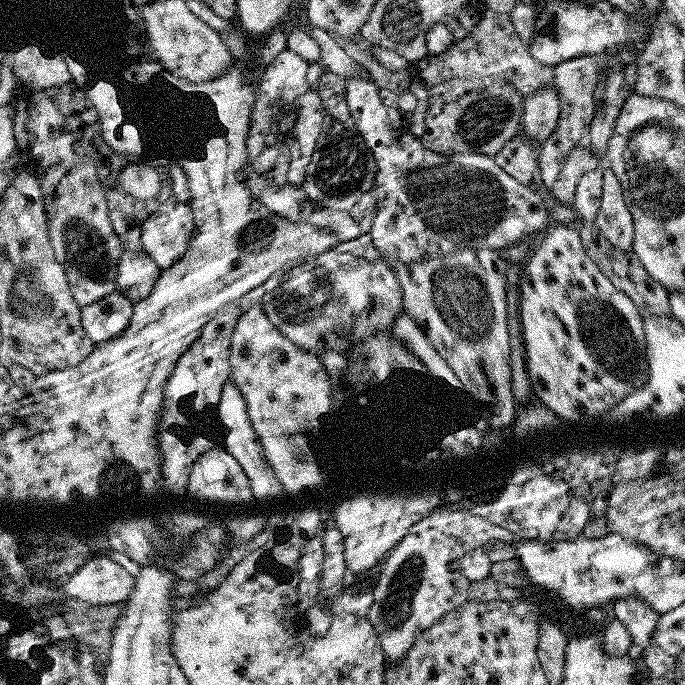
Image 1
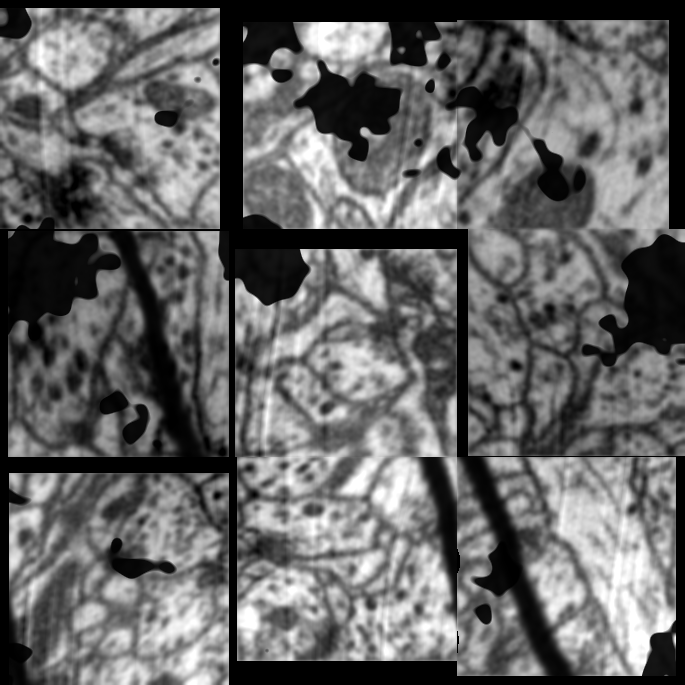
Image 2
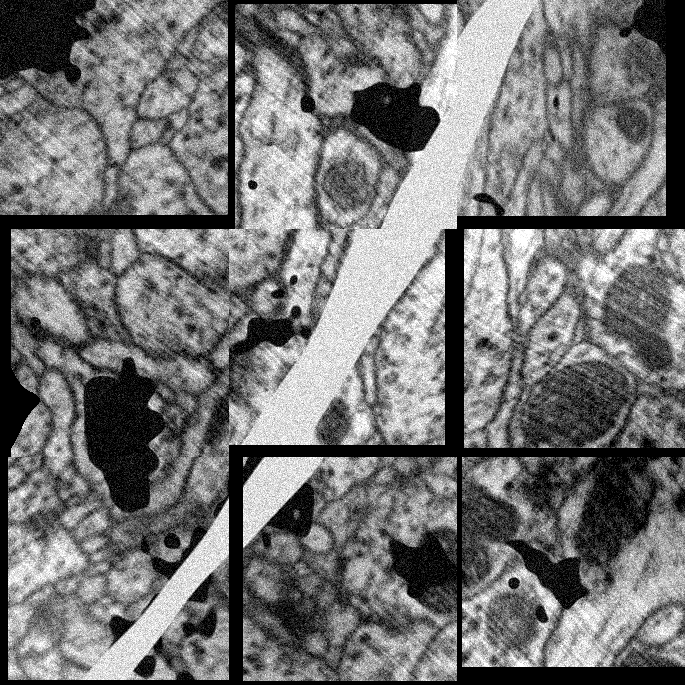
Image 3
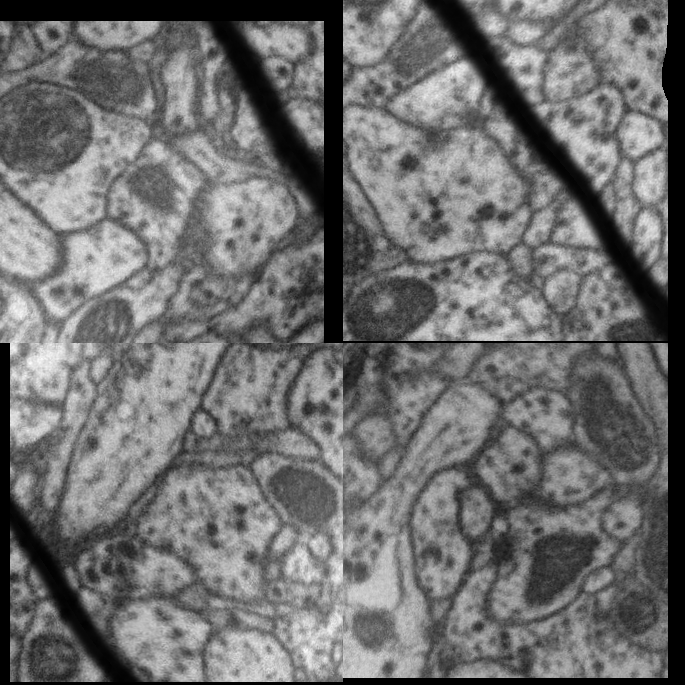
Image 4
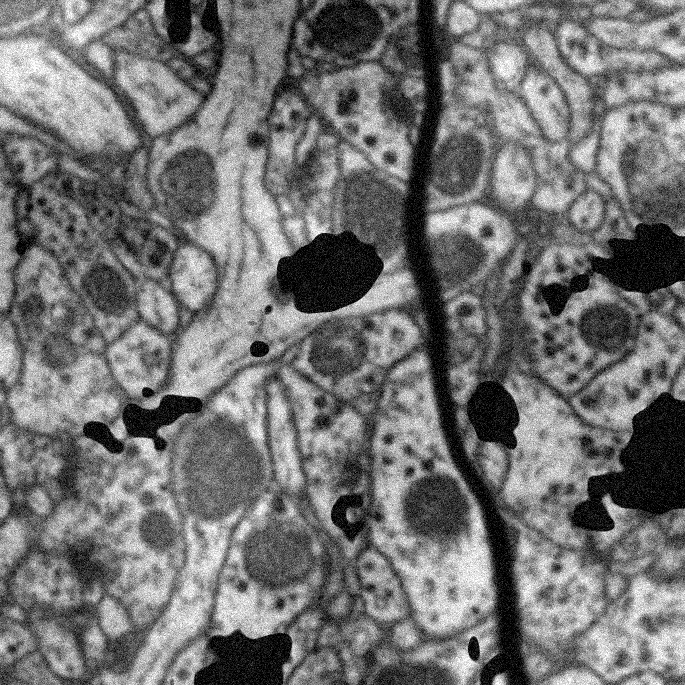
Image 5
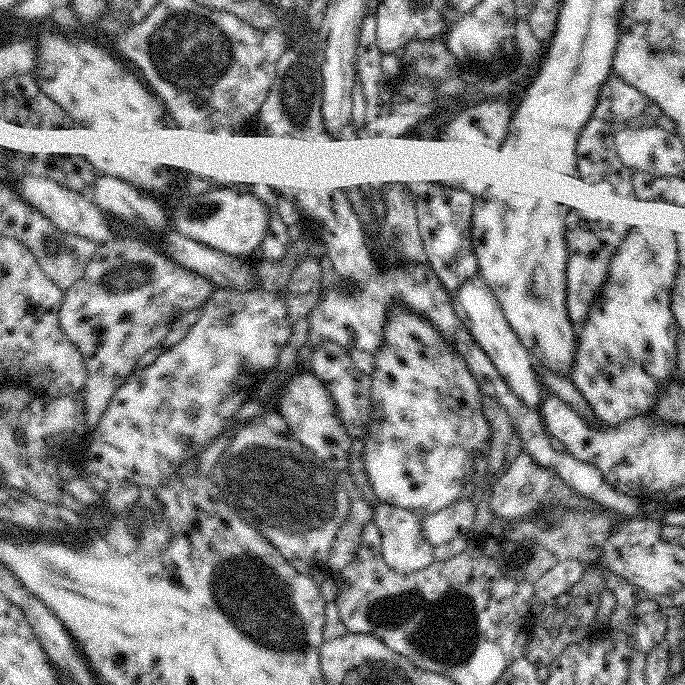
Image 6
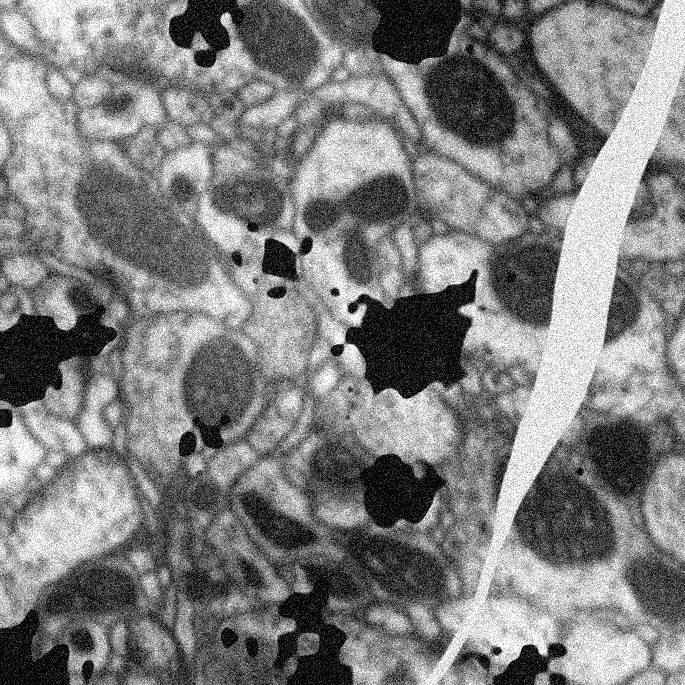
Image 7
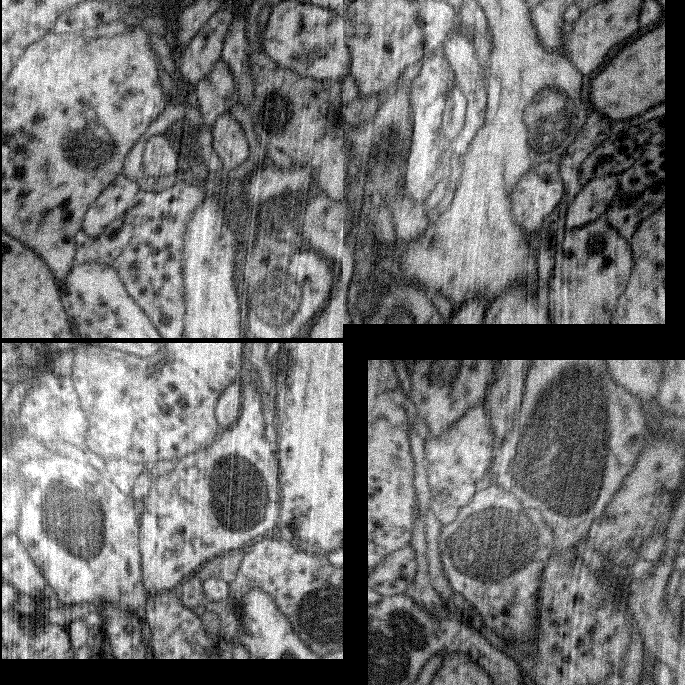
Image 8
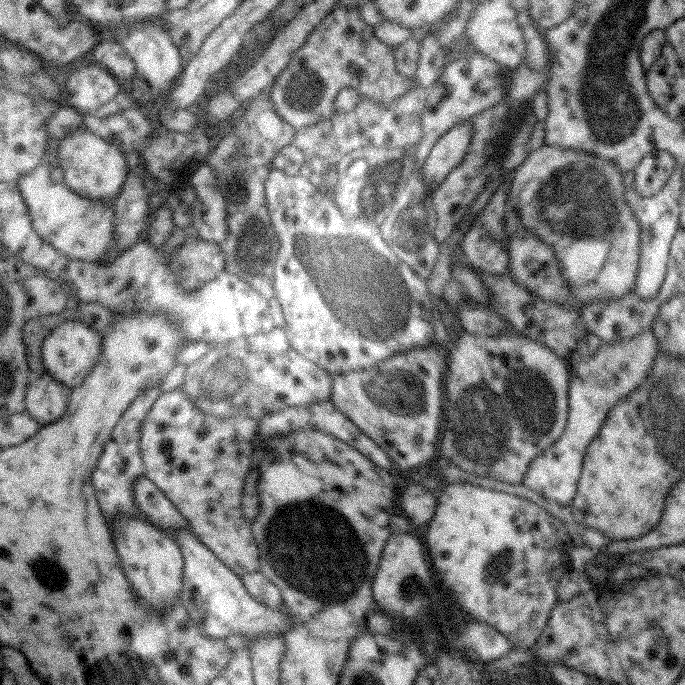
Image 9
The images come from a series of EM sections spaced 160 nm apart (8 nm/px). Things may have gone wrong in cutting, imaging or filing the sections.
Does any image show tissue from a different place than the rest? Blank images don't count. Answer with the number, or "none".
7

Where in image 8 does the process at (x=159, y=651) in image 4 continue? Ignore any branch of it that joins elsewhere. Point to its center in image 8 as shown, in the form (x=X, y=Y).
(x=115, y=201)

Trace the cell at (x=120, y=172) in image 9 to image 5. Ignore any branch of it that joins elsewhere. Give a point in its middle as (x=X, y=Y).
(x=164, y=102)

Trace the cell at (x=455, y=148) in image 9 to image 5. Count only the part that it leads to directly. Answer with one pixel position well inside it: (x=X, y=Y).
(x=514, y=181)

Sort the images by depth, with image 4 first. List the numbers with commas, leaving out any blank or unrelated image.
4, 2, 6, 3, 8, 5, 1, 9

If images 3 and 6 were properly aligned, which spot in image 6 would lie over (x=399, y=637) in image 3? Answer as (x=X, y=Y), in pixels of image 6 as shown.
(x=494, y=680)

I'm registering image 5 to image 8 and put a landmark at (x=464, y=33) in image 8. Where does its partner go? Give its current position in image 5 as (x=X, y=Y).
(x=287, y=105)

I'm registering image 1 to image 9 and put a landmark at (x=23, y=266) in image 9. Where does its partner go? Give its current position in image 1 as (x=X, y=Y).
(x=127, y=152)

